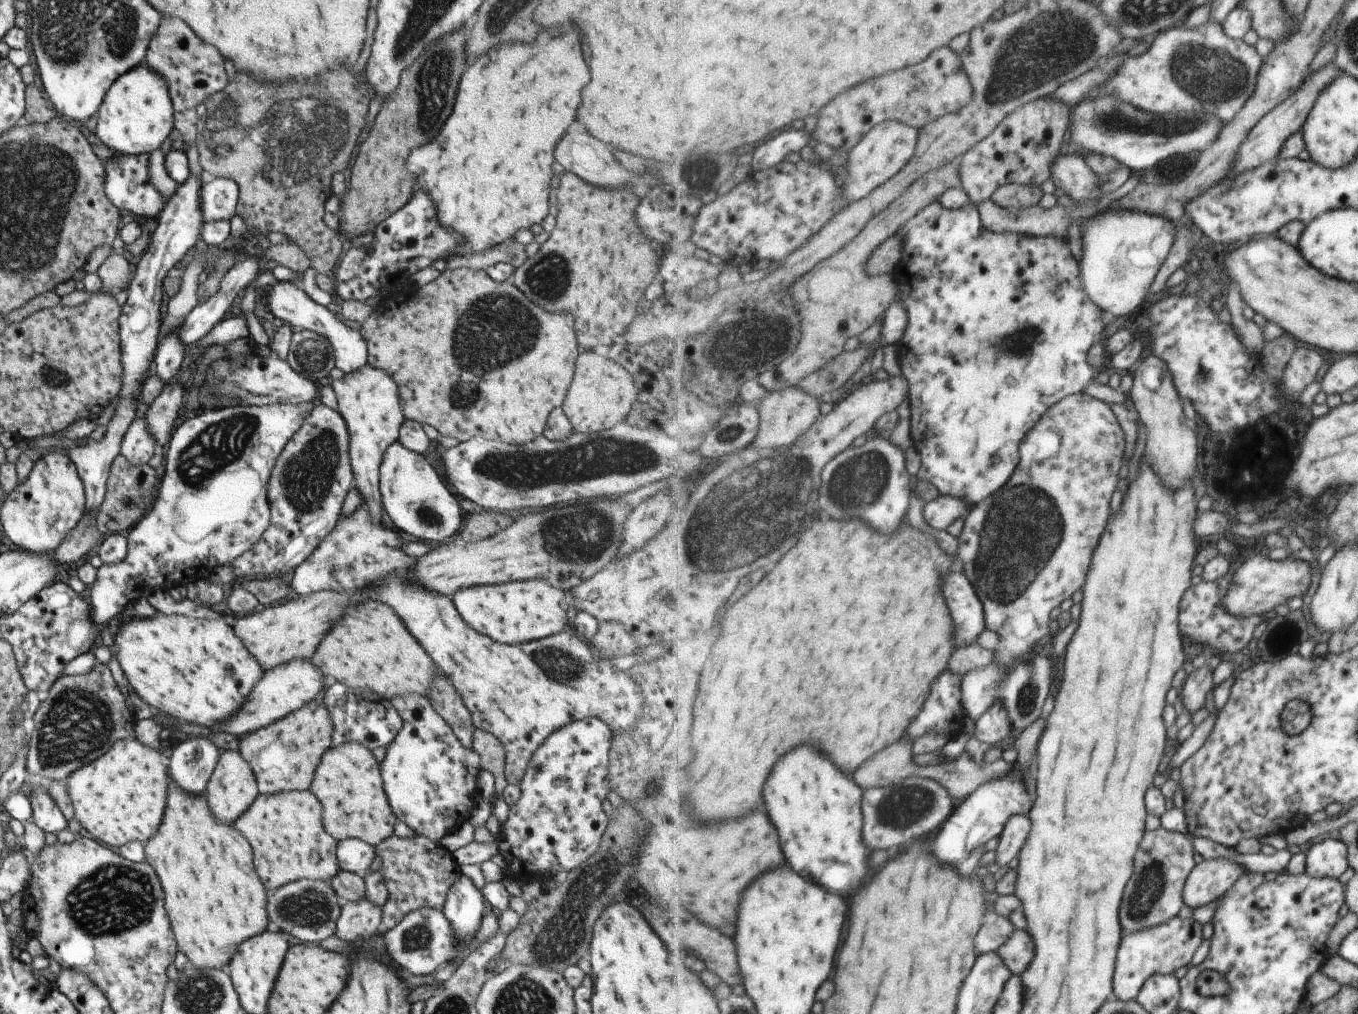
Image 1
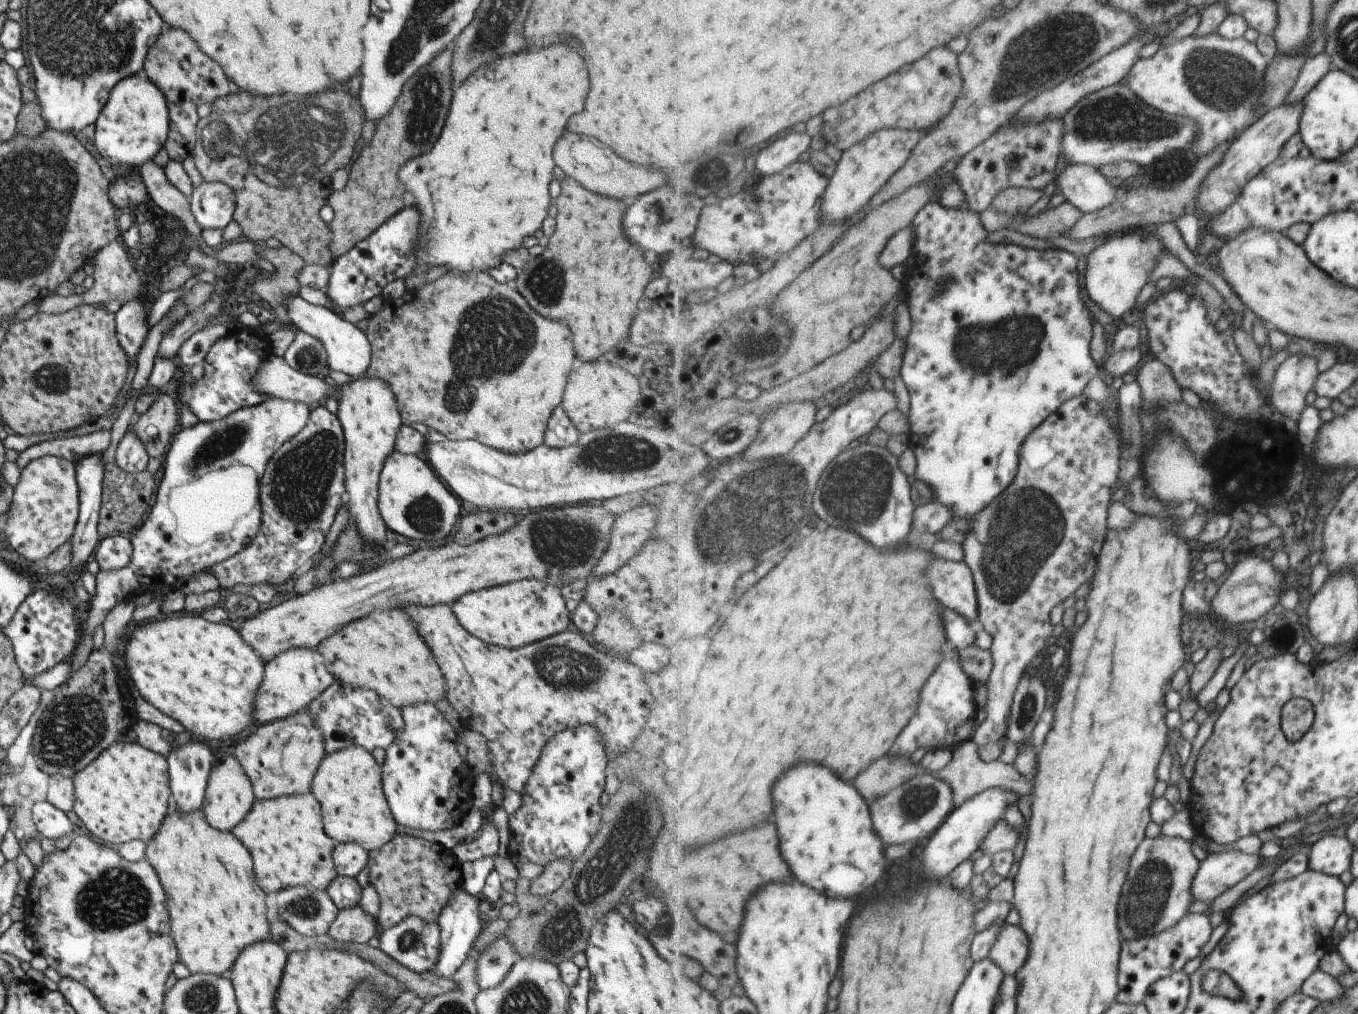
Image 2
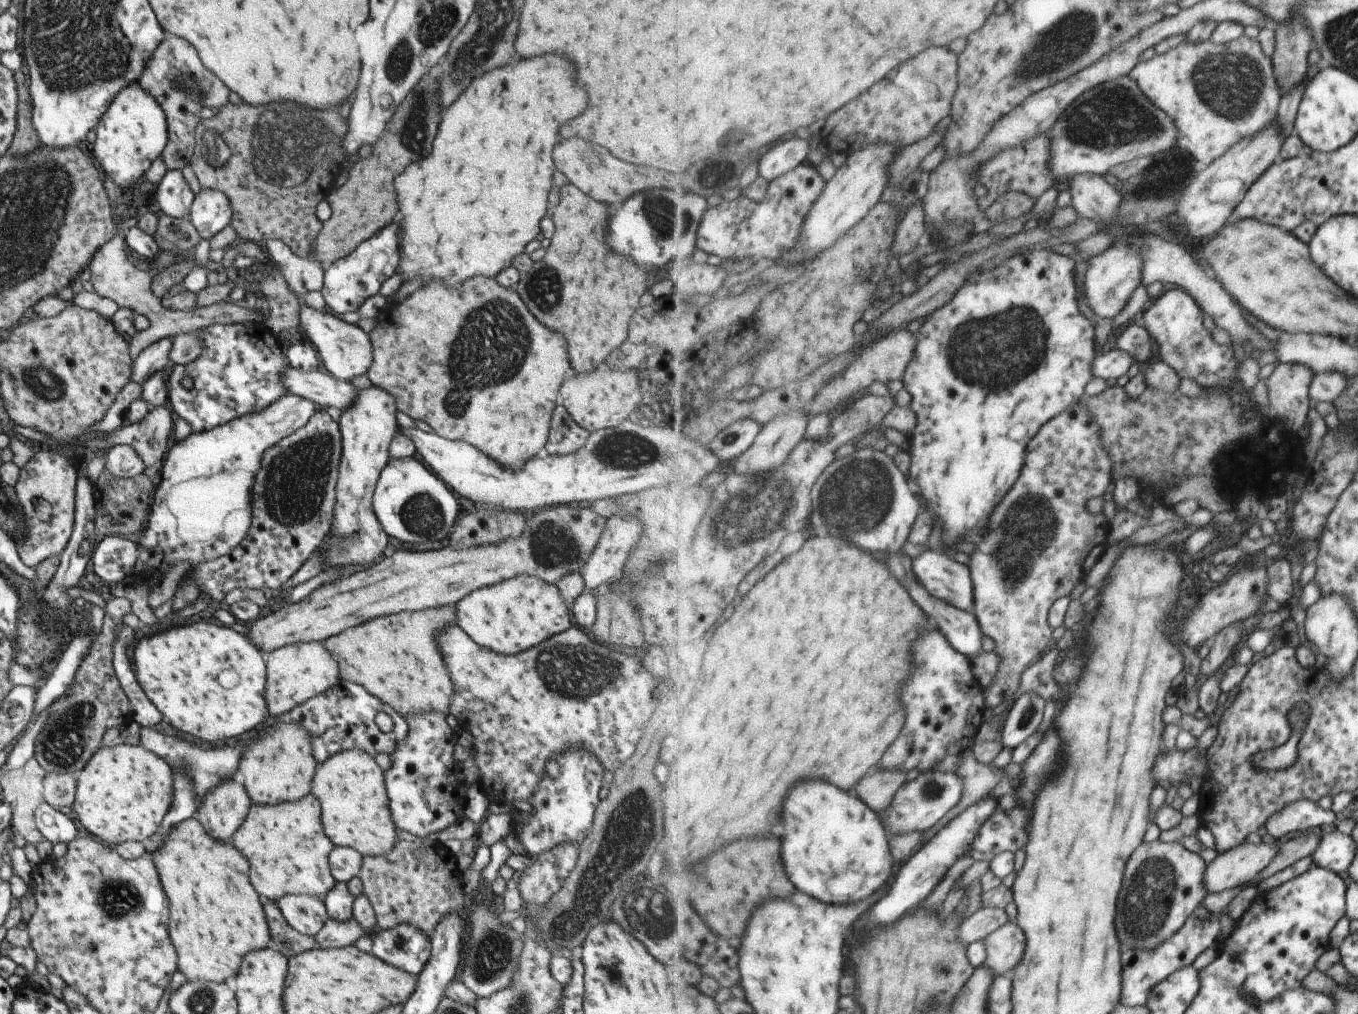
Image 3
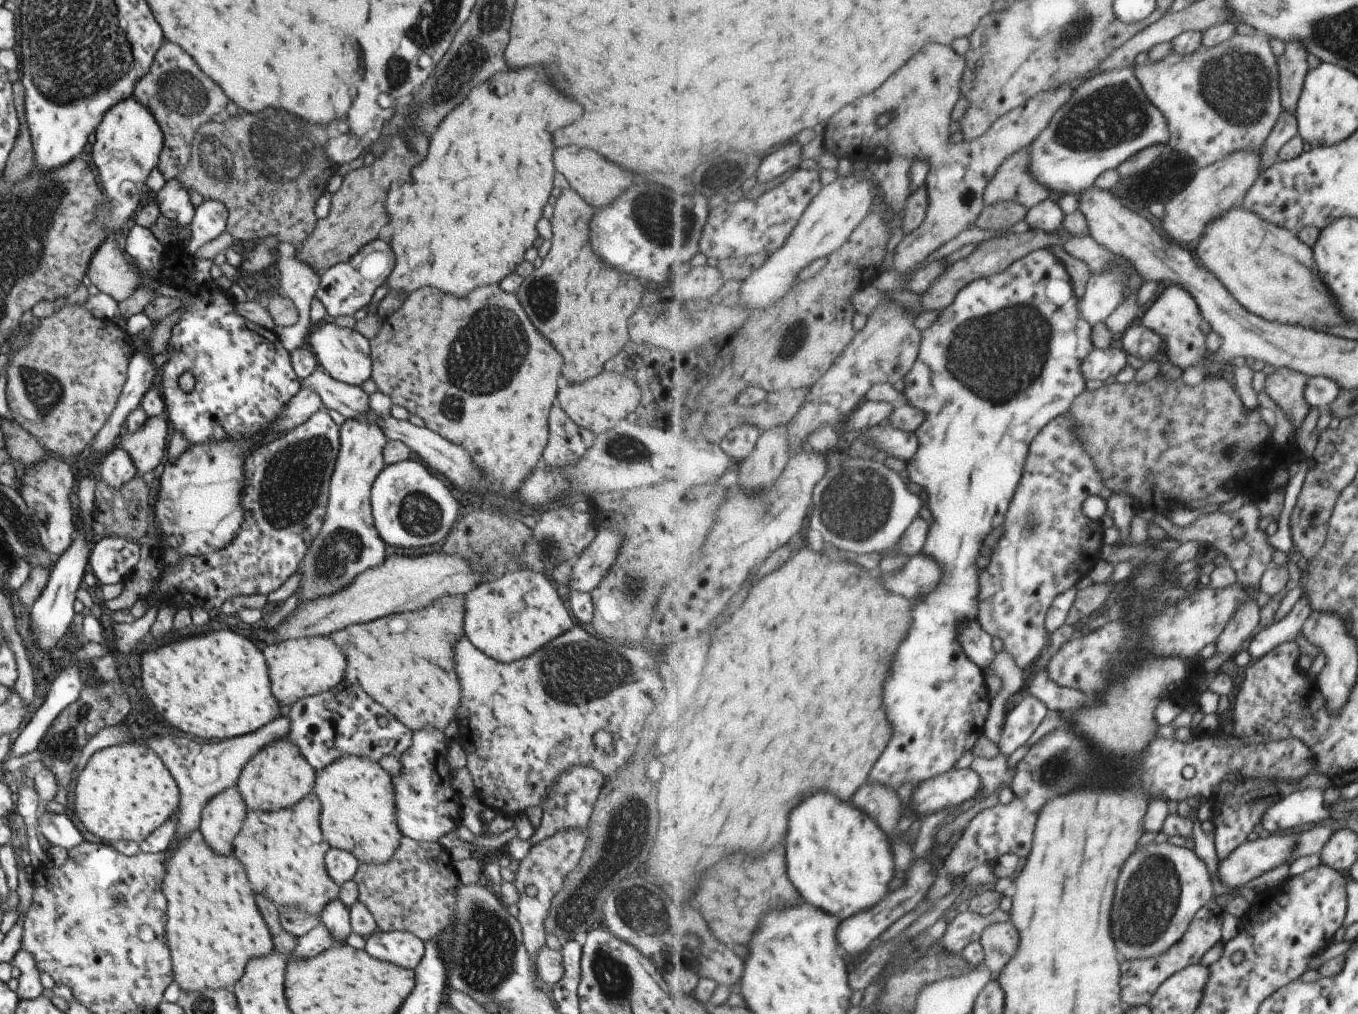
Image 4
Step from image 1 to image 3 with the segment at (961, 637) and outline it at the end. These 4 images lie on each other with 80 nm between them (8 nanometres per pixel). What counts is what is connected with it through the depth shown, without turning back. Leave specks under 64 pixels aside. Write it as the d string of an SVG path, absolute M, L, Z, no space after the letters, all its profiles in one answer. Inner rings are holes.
M933 546L913 560L915 574L934 597L952 607L973 612L974 582L970 565L951 560L944 550Z

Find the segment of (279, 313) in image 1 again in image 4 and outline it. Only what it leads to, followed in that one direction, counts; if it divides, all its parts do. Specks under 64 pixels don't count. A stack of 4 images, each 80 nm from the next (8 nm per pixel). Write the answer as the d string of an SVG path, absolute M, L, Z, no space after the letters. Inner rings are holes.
M330 319L319 320L316 325L311 324L307 344L315 355L319 368L331 378L358 387L370 378L372 362L369 343L354 328L338 327Z

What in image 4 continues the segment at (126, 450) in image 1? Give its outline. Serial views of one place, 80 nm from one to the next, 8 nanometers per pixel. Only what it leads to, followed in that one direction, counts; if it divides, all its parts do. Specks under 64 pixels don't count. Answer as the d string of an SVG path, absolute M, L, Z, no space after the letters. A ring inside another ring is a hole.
M114 447L103 456L96 467L98 482L105 481L110 487L119 488L136 475L136 468L126 450Z

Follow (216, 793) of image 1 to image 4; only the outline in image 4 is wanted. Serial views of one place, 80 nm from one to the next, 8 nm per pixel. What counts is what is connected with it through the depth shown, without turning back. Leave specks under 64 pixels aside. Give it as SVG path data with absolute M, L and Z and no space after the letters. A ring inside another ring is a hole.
M235 786L227 787L203 805L198 831L214 853L229 855L233 837L247 813L239 791Z

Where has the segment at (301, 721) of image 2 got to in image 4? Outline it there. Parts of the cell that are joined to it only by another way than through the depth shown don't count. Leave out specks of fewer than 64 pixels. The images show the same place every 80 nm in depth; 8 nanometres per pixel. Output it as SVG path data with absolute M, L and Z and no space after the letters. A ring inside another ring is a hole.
M287 737L278 738L262 746L242 766L235 788L249 811L273 812L293 806L312 792L314 768L303 758L297 745Z

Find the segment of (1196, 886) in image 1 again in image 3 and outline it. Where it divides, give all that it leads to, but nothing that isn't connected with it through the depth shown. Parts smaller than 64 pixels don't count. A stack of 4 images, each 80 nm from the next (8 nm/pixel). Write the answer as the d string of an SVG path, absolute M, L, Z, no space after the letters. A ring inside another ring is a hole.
M1263 842L1255 844L1243 844L1236 846L1228 852L1218 853L1208 863L1207 874L1204 880L1207 882L1208 892L1223 892L1237 888L1255 878L1268 864L1273 862L1281 844L1274 842L1274 846Z

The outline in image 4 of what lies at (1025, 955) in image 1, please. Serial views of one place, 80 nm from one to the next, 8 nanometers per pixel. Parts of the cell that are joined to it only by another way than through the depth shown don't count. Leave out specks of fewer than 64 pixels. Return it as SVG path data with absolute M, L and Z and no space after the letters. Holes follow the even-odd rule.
M1009 920L986 928L980 942L986 952L982 966L992 971L994 975L998 975L1017 954L1021 935L1016 924Z

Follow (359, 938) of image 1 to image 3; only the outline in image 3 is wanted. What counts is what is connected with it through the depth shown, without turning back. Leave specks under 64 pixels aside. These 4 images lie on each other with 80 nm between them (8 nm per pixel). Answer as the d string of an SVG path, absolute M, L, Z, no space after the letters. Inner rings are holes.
M351 916L346 921L327 919L313 938L317 949L341 948L353 945L363 933L362 926Z

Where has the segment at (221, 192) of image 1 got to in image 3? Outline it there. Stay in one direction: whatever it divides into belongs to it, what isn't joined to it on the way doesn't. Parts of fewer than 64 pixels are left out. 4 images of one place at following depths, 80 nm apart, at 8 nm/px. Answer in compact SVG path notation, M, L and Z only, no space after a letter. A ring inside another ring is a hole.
M200 189L194 194L187 220L191 222L204 245L229 223L231 214L231 206L221 192Z

